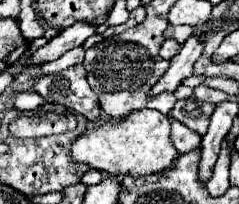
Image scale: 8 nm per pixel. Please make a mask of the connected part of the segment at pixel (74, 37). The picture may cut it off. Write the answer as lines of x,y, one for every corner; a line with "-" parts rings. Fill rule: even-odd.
80,20
68,28
64,28
58,36
54,36
46,46
38,48
34,54
32,54
32,66
34,64
44,64
44,62
50,62
50,60
56,60
60,58
64,52
76,48
76,46
82,46
86,38
90,38
92,34
96,34
96,24
90,24
86,20

